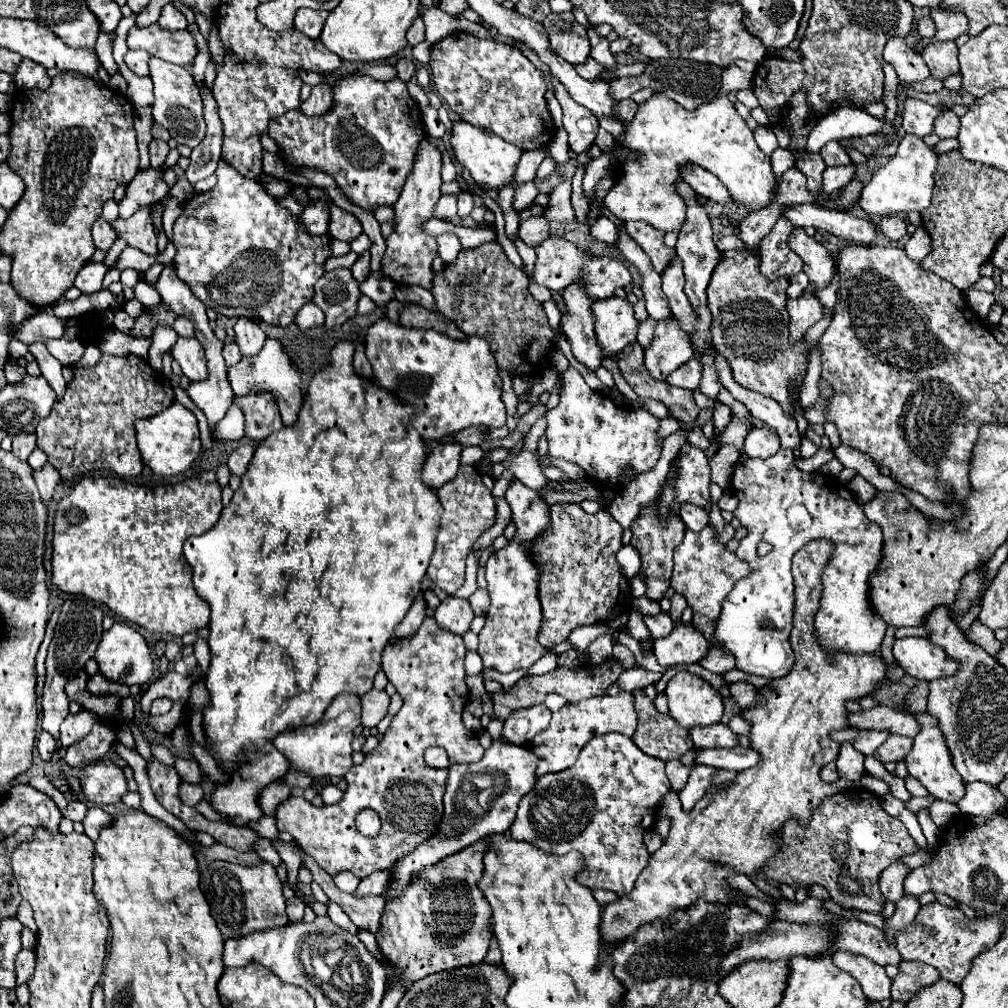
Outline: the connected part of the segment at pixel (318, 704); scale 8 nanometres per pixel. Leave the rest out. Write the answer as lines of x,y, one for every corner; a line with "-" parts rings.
341,341
331,349
329,363
323,365
321,371
317,371
309,383
309,389
303,397
303,405
297,413
297,421
269,435
263,443
257,445
249,469
241,477
241,487
235,491
229,507
221,511
217,525
199,537
189,537
183,547
183,553
189,565
193,567
193,585
197,593
211,605
211,635
207,641
211,647
211,667
207,671
205,681
205,687
211,693
211,705
203,711
205,735
217,759
237,763
241,761
241,757
249,759
249,763
239,763
237,773
231,773
229,785
221,785
213,793
213,807
225,815
231,815
233,825
239,827
249,821
257,821
263,815
257,807
259,791
287,773
289,761
271,745
271,739
283,733
285,729
317,723
323,717
323,711
337,695
363,695
373,687
375,673
381,669
381,657
389,639
393,637
395,625
401,623
401,619
411,609
415,597
421,593
421,581
427,573
435,547
435,537
439,533
439,517
443,507
439,503
437,491
425,485
421,479
421,469
427,459
427,447
423,437
409,429
413,407
403,405
373,377
361,377
353,367
353,351
355,347
351,341

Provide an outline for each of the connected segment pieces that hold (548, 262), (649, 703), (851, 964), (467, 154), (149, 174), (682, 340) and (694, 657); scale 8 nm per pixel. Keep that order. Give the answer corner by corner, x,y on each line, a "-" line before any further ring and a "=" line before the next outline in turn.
549,235
545,241
535,245
535,251
537,251
537,261
533,269
533,279
535,283
551,291
561,291
563,287
571,285
575,279
585,277
587,293
595,299
605,299
605,297
611,297
617,287
625,287
631,283
631,273
621,261
615,261
609,257
587,257
581,249
577,249
577,245
569,243
559,235
=
633,689
637,729
633,733
633,743
647,755
661,761
679,759
685,749
693,747
689,731
683,729
671,715
663,715
655,709
653,699
645,695
643,689
=
835,951
831,955
831,959
841,971
847,971
849,975
853,975
859,981
859,985
869,1001
883,1001
883,999
891,997
889,995
891,979
887,977
887,973
881,965
867,961
867,957
859,957
853,953
843,953
843,951
=
457,121
457,123
453,123
449,143
451,143
455,159
471,173
471,177
477,185
499,191
513,179
515,165
517,165
521,153
519,153
519,149
507,145
507,141
499,141
499,137
495,137
491,131
479,129
465,121
=
163,169
139,171
129,183
123,201
119,201
119,217
131,217
139,207
161,201
169,195
169,185
163,181
=
671,315
671,319
657,321
653,343
645,351
645,365
649,373
655,379
665,379
691,357
693,349
687,333
683,333
683,327
679,325
679,319
=
679,625
671,635
655,639
653,655
661,667
671,667
679,663
697,663
707,653
707,639
693,627

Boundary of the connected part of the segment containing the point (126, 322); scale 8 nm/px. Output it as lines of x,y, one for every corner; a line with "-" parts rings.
121,309
121,311
117,311
117,313
115,313
113,325
115,325
115,329
119,329
121,333
129,335
129,333
131,333
131,329
133,329
133,325
135,325
135,319
133,319
133,317
129,317
129,315

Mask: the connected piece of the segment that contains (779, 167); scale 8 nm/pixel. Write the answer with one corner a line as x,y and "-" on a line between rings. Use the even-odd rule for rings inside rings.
777,149
771,155
771,163
773,163
773,169
775,169
777,177
781,177
781,173
795,167
795,157
793,157
793,153
789,149

